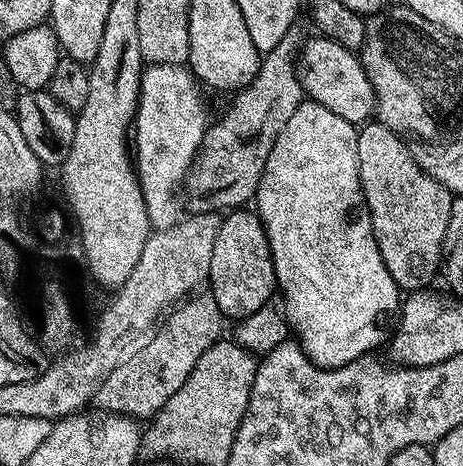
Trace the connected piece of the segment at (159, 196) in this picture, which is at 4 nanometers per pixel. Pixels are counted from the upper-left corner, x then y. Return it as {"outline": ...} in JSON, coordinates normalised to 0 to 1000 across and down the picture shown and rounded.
{"outline":[[[320,139],[300,167],[300,221],[287,255],[287,367],[335,494],[365,489],[391,466],[384,416],[451,268],[436,197],[432,178],[402,139]]]}

